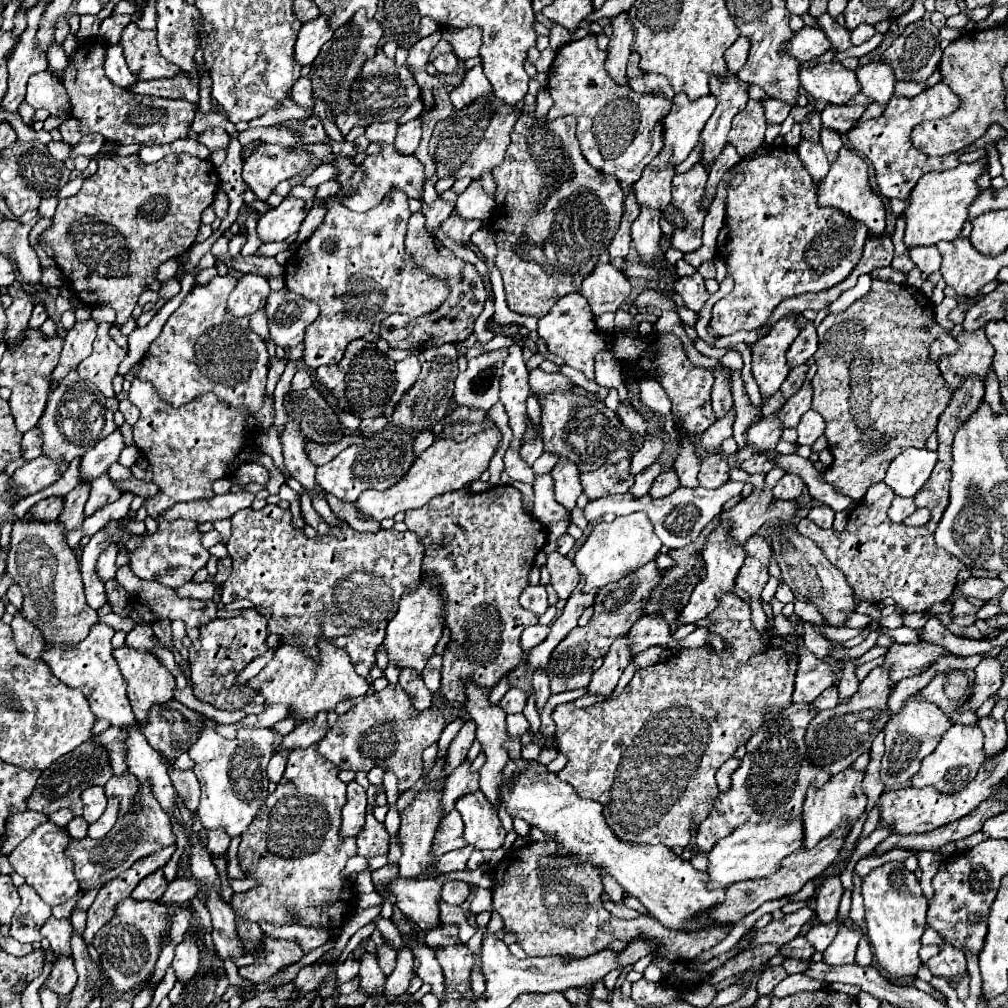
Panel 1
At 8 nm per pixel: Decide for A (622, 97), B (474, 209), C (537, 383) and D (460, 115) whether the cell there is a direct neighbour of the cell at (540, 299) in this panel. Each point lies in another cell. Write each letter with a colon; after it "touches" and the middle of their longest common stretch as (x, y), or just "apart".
A: touches (581, 149)
B: touches (496, 207)
C: apart
D: touches (509, 143)

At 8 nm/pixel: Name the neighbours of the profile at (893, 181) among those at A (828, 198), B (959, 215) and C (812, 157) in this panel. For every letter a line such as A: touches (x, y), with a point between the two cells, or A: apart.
A: touches (859, 153)
B: touches (930, 172)
C: apart

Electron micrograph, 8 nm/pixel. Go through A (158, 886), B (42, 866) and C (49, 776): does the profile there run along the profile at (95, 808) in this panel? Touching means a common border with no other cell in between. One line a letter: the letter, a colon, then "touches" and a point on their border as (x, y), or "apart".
A: apart
B: apart
C: touches (83, 791)

